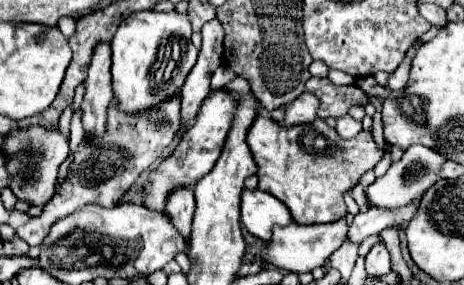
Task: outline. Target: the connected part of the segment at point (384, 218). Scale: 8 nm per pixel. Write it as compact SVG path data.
M414 200L408 208L402 208L400 212L384 212L384 208L376 208L376 206L370 206L368 212L360 212L352 226L350 226L350 232L348 232L348 238L356 244L360 244L366 236L370 234L380 234L384 228L390 228L392 224L408 224L416 212L418 212L418 204L420 200Z

